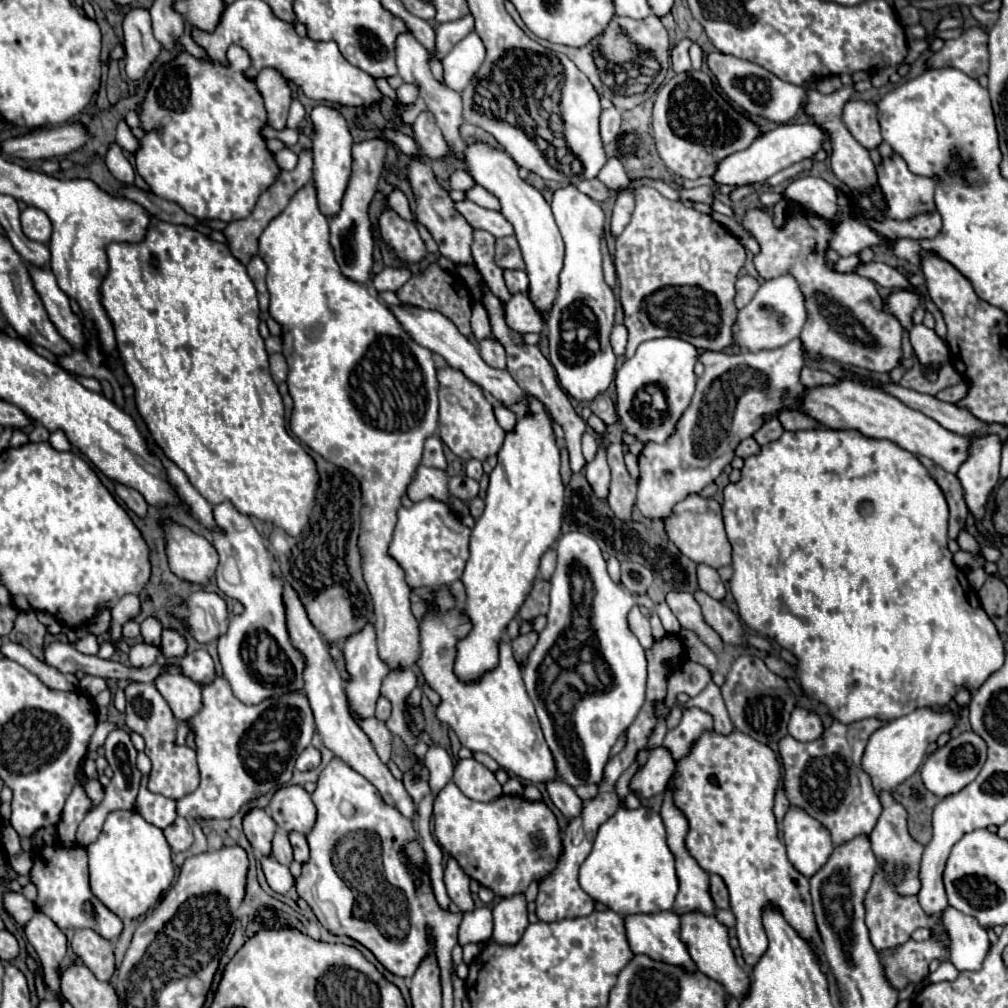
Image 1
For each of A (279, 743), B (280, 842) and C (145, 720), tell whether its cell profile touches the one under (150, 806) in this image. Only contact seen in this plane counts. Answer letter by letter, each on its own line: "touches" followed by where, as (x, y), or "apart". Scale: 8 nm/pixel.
A: touches (175, 807)
B: apart
C: touches (156, 791)

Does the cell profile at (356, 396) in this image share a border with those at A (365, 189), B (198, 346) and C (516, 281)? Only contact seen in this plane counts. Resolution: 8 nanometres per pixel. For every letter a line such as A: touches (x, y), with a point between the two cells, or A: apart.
A: touches (336, 260)
B: touches (296, 437)
C: apart

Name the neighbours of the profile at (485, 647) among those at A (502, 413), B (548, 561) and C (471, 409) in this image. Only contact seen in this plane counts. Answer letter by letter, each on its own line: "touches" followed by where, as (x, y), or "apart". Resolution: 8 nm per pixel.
A: touches (513, 425)
B: touches (540, 559)
C: touches (502, 443)

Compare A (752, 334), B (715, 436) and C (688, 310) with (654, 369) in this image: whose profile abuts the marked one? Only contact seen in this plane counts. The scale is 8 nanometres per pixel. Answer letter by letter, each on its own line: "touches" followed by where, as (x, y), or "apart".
A: apart
B: touches (678, 419)
C: touches (662, 337)

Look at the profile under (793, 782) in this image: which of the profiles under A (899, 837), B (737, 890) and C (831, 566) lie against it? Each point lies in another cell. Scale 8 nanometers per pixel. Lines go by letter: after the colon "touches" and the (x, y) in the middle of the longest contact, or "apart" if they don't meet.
A: touches (878, 815)
B: touches (781, 769)
C: touches (850, 722)

